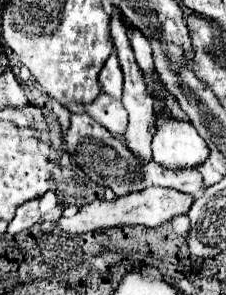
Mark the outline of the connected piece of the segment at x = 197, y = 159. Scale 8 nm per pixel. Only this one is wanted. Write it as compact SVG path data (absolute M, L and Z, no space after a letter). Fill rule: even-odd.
M163 108L153 136L153 160L165 168L195 168L207 158L209 148L197 130L189 122L169 118Z

